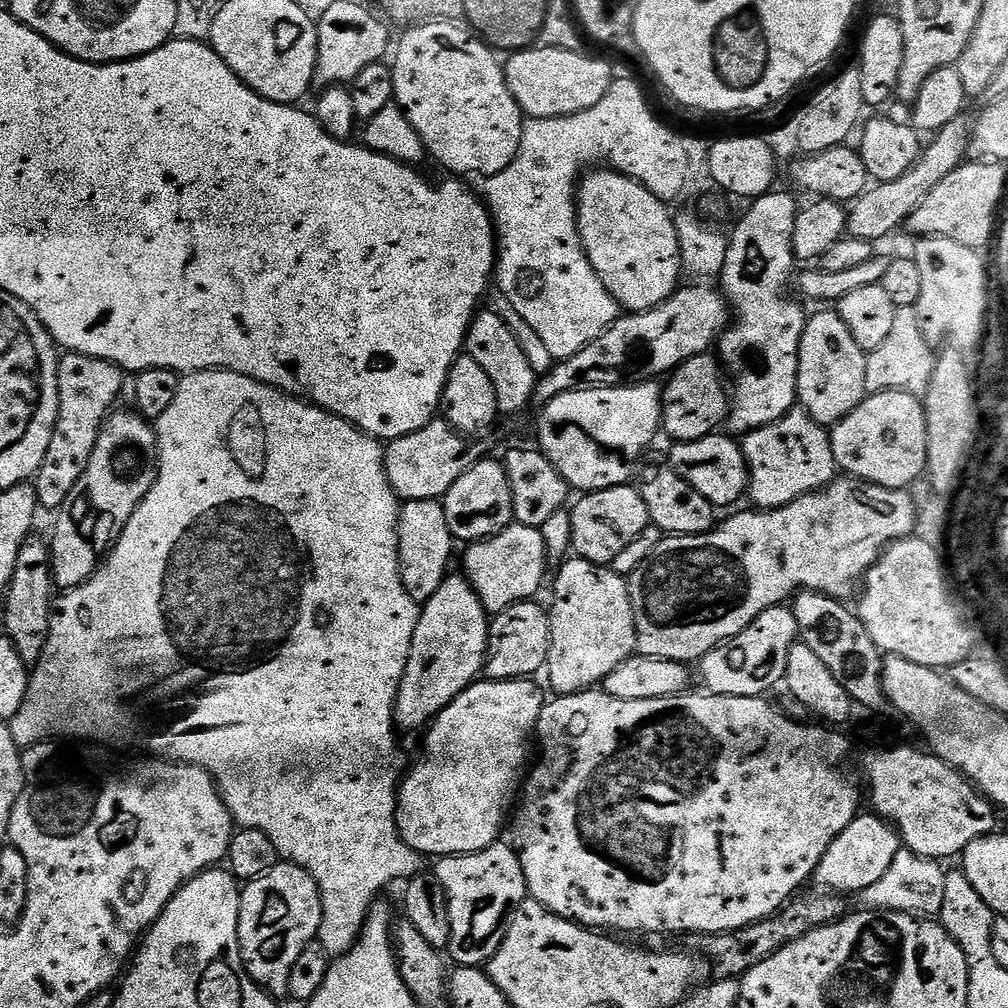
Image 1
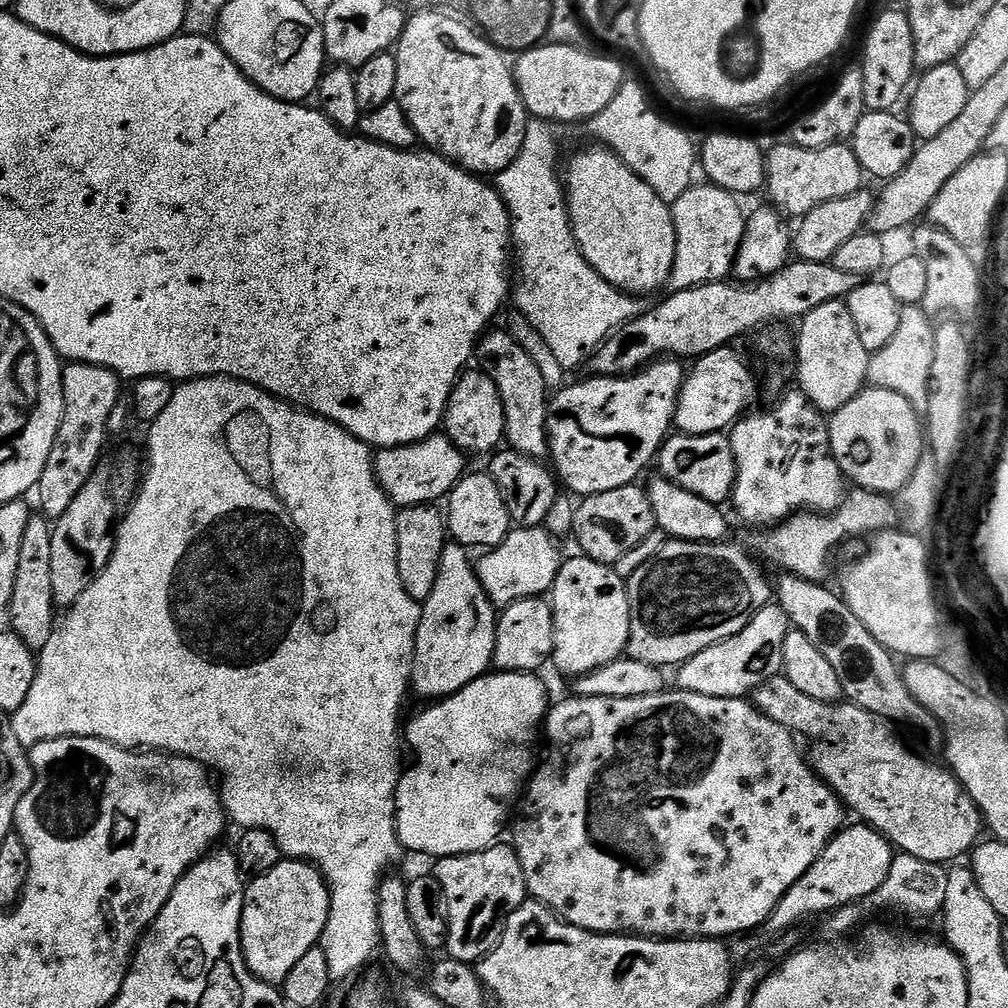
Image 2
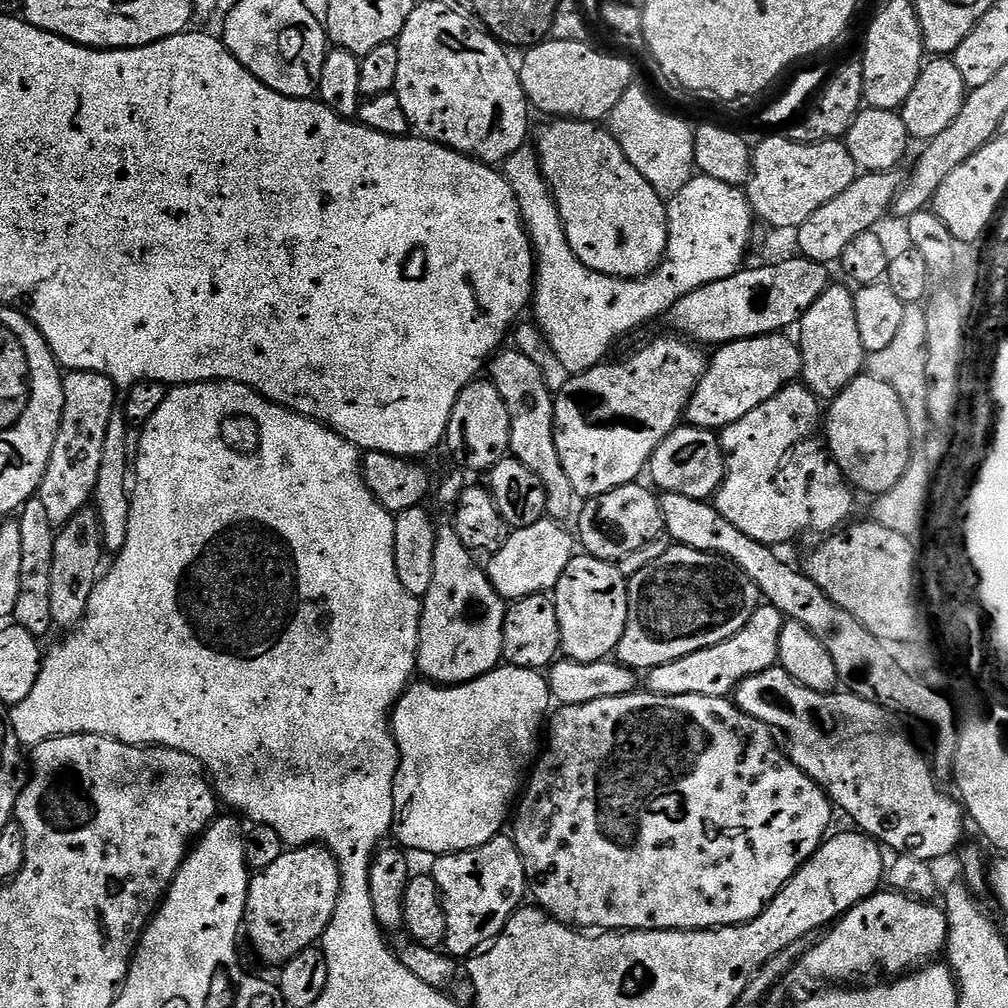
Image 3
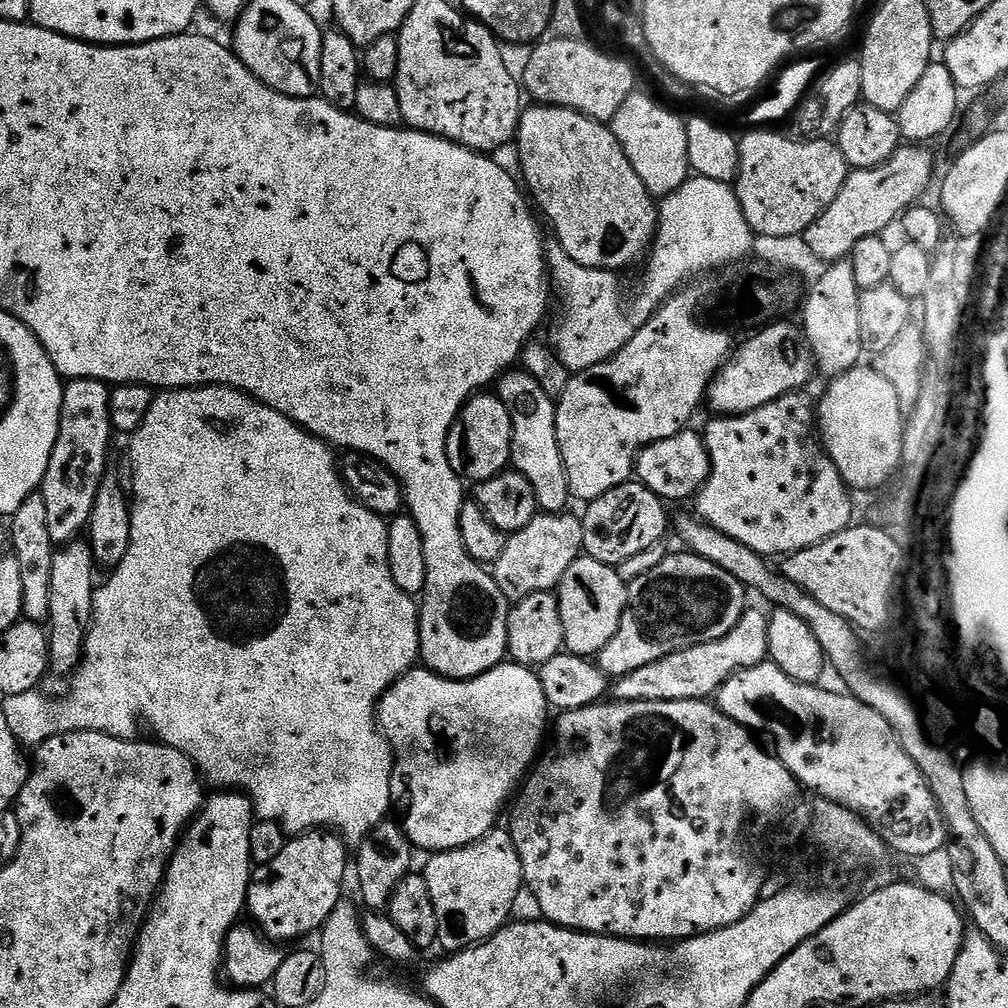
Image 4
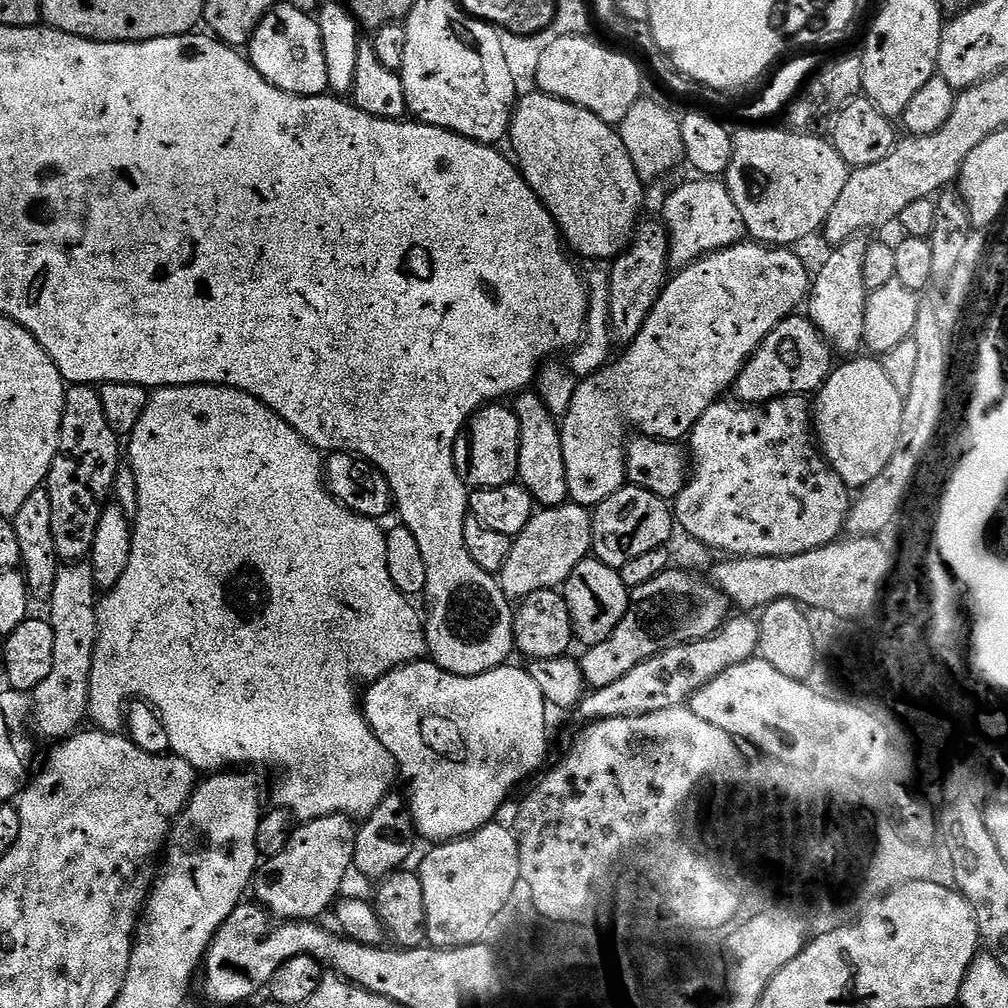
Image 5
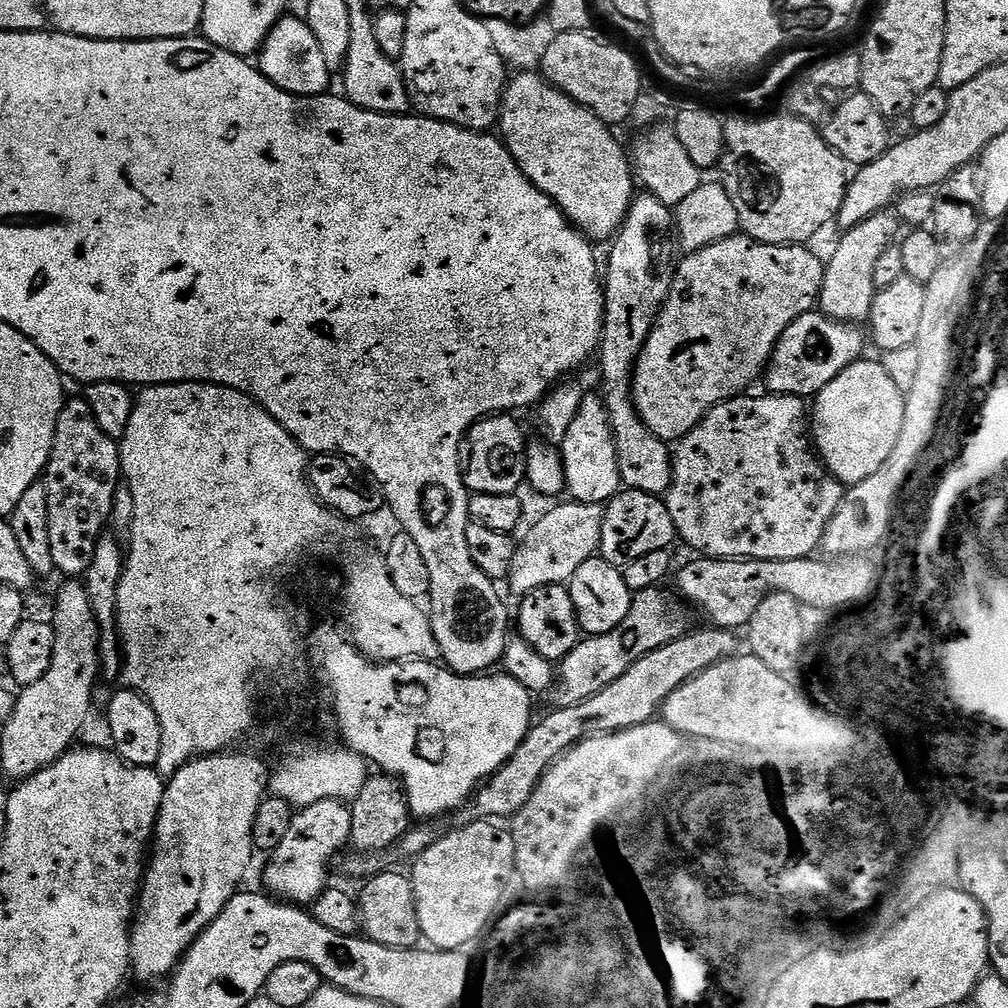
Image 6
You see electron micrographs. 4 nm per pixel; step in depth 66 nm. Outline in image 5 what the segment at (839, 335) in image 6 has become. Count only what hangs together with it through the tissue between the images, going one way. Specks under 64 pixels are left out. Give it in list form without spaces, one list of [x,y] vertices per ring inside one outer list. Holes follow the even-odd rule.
[[[807,315],[787,316],[746,362],[734,385],[735,399],[745,404],[765,404],[767,400],[777,400],[780,396],[815,393],[834,371],[832,356],[832,345]]]

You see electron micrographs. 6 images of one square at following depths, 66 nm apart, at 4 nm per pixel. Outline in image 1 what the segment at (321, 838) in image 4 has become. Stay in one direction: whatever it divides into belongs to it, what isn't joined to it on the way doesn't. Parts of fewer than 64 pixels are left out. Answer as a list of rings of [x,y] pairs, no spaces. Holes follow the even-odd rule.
[[[281,862],[262,878],[247,881],[240,893],[238,942],[244,968],[269,996],[288,996],[290,970],[311,940],[320,935],[322,898],[314,878],[296,864]]]

